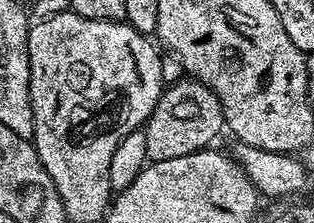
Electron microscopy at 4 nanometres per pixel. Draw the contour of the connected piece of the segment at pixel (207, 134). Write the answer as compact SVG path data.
M190 76L179 82L172 82L157 100L155 110L147 118L145 148L151 162L177 160L177 156L189 156L198 150L206 150L219 133L224 133L223 105L215 93L205 84Z

